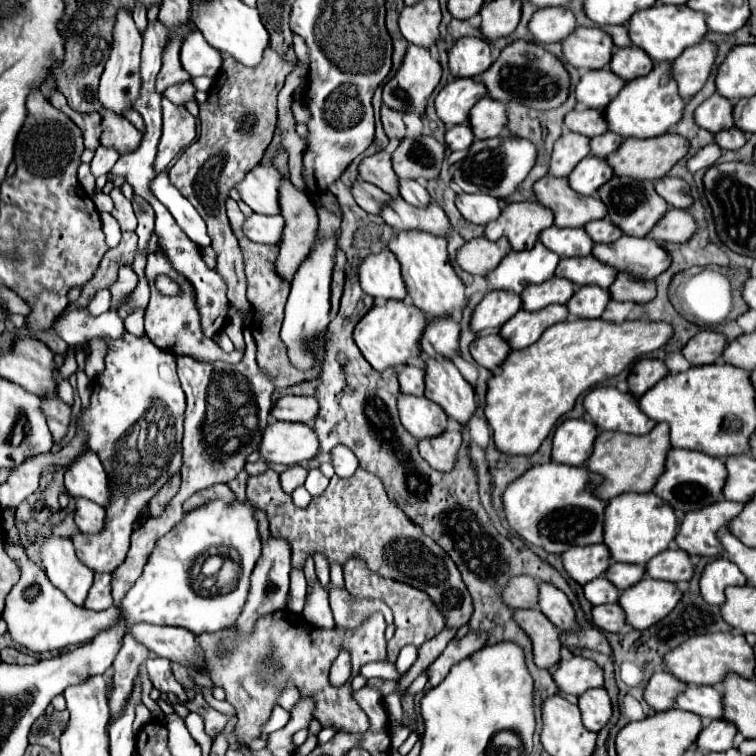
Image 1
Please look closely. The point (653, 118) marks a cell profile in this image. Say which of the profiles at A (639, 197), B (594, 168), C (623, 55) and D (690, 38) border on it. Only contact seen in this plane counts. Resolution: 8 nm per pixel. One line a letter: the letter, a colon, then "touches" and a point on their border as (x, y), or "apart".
A: apart
B: apart
C: touches (642, 76)
D: touches (663, 61)

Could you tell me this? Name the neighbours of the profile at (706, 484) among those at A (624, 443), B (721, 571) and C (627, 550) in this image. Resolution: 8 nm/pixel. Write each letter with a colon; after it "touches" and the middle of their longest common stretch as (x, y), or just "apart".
A: touches (663, 470)
B: apart
C: touches (666, 502)

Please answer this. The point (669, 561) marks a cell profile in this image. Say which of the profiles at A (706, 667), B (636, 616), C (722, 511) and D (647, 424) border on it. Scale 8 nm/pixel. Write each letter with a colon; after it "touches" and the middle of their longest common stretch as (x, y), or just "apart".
A: apart
B: touches (660, 579)
C: touches (684, 550)
D: apart

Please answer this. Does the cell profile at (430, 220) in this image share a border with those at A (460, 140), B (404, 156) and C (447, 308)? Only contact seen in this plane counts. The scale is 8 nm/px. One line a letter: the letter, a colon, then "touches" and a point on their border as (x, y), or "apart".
A: apart
B: apart
C: touches (421, 231)

